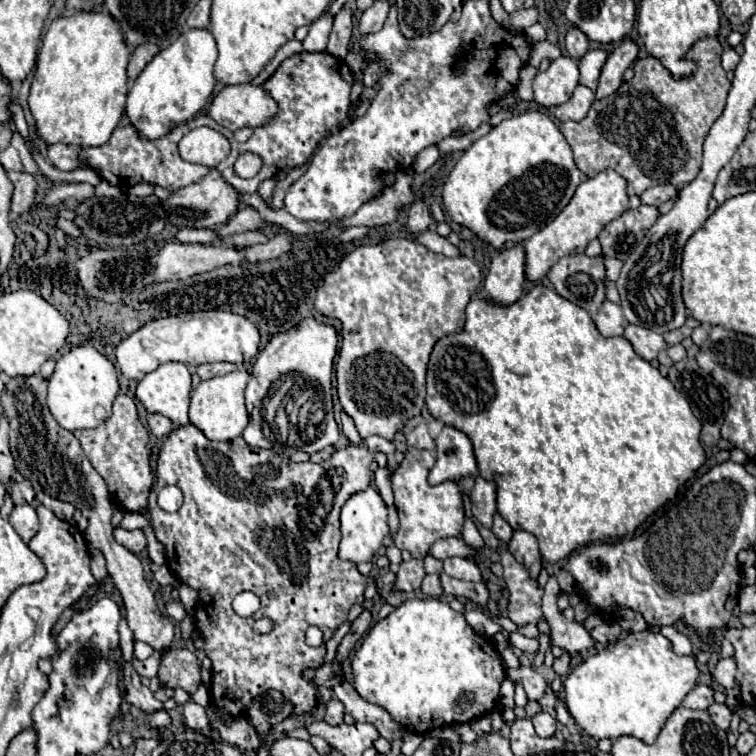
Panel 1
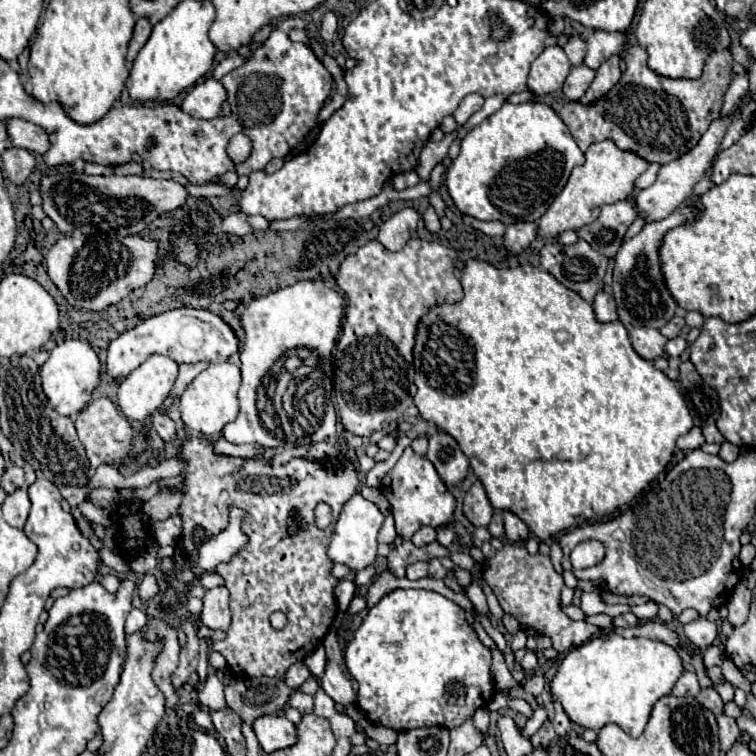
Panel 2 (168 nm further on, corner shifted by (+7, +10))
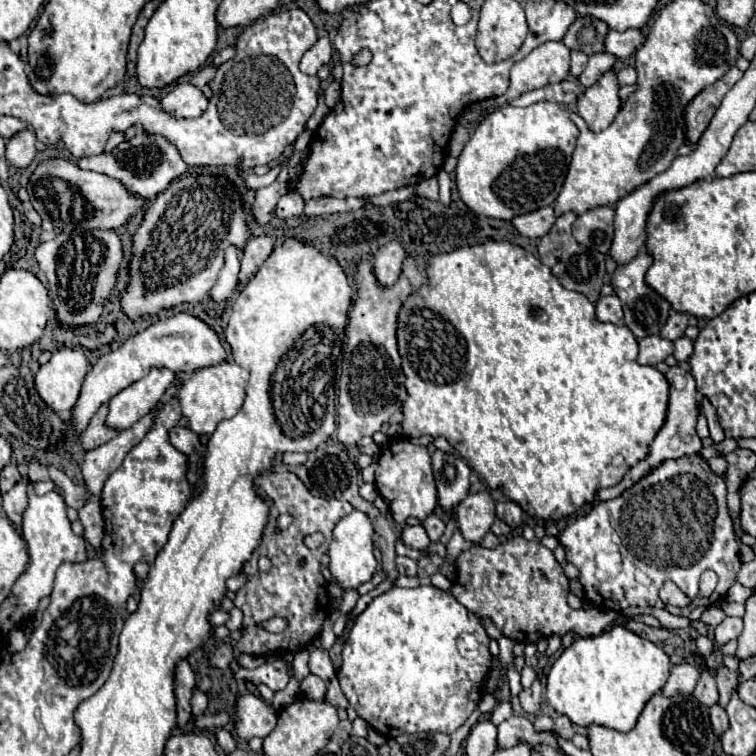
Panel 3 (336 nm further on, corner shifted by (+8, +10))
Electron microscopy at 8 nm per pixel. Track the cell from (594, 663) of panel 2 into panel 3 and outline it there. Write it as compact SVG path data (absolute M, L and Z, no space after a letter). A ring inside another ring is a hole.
M611 626L599 636L577 638L563 650L547 676L547 702L577 726L599 724L629 732L649 698L665 686L669 672L671 660L659 646L623 626Z

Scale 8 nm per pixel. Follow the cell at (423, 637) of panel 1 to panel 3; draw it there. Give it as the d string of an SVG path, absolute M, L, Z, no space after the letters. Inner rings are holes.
M393 586L391 590L387 590L385 594L377 596L363 614L359 614L359 618L355 620L351 634L345 642L343 648L343 664L339 670L339 682L341 682L341 690L347 696L351 708L355 708L355 712L359 714L359 718L363 718L369 726L373 726L379 734L383 734L385 738L395 738L399 734L413 734L413 732L443 732L443 734L453 734L469 716L471 712L479 706L481 698L471 698L473 690L479 690L483 680L487 678L487 674L491 672L491 652L489 652L489 636L483 630L483 626L479 624L477 616L471 614L463 604L459 604L455 600L455 596L449 596L447 592L435 588L435 586L417 586L417 588L399 588Z

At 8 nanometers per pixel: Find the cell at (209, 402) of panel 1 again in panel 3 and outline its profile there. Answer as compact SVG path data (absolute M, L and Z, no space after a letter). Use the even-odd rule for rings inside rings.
M221 362L217 366L195 370L179 390L181 412L189 420L189 428L201 436L211 436L221 420L233 418L243 406L247 380L249 374L235 362Z

